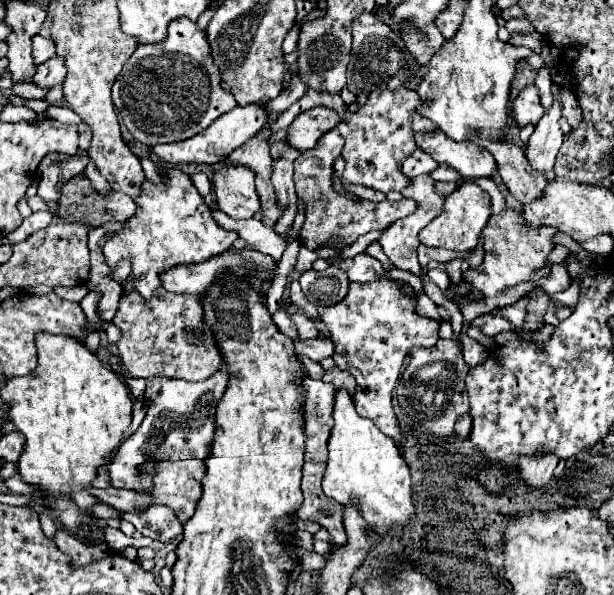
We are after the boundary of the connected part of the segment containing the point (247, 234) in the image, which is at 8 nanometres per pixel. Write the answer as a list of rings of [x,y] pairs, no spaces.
[[[218,209],[214,211],[214,219],[224,229],[238,233],[238,239],[236,239],[236,249],[238,251],[256,249],[256,251],[276,259],[276,263],[280,261],[280,257],[286,249],[286,239],[282,235],[276,235],[276,231],[272,231],[272,227],[266,227],[258,219],[248,219],[248,221],[232,219],[232,217],[228,217],[226,213],[222,213]]]

